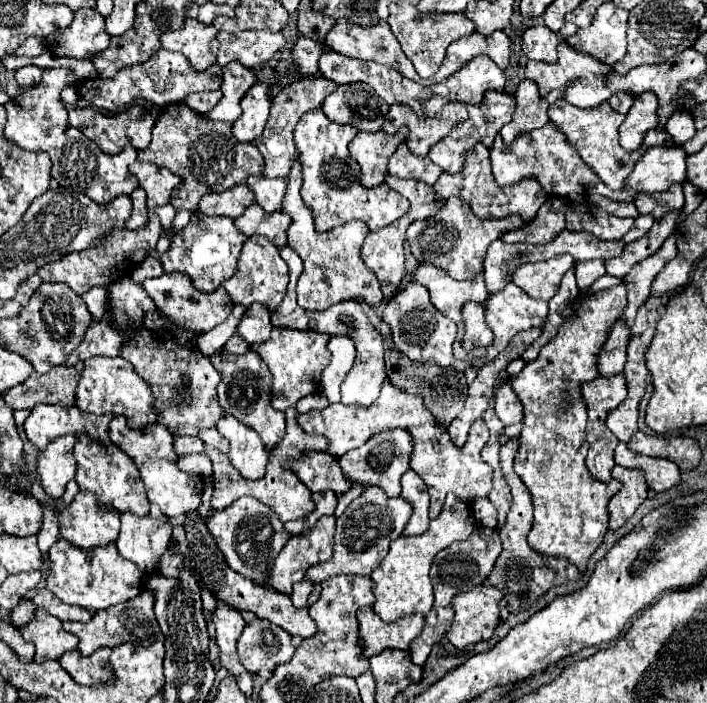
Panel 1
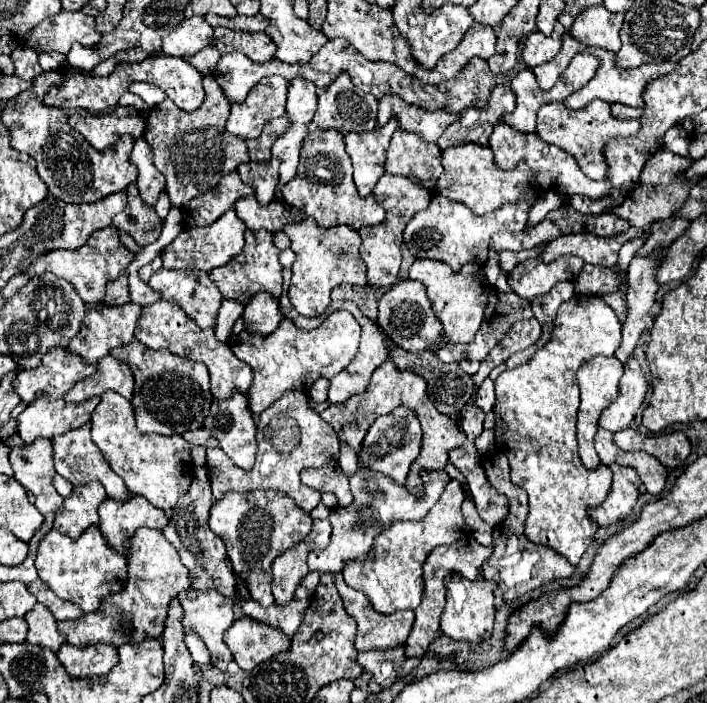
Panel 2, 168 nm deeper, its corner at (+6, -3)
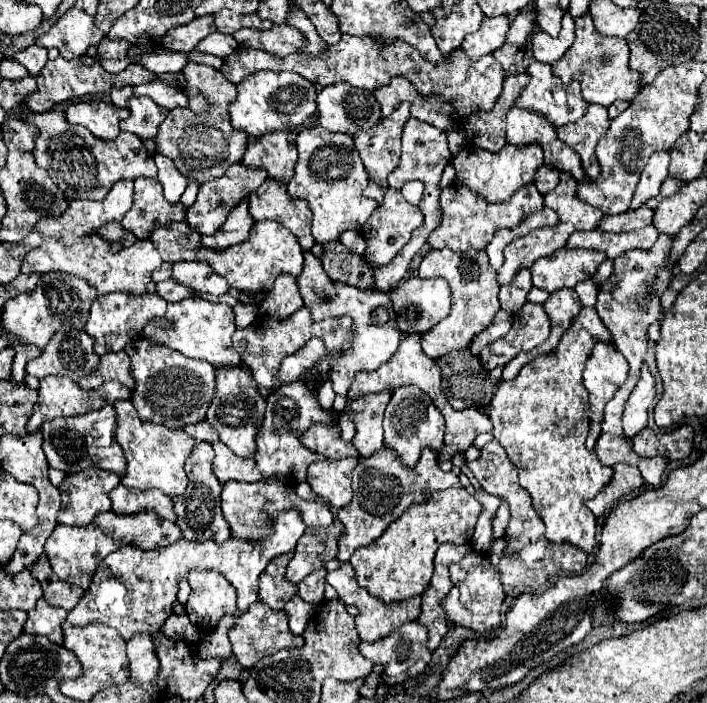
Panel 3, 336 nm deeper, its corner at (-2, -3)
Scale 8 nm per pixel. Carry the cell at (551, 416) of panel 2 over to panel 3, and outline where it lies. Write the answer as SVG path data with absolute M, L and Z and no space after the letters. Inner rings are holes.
M584 307L580 315L572 321L572 327L562 337L558 349L552 355L538 355L532 363L528 363L514 381L502 381L492 401L486 405L486 415L494 423L494 437L504 447L510 461L518 467L520 485L528 489L532 495L536 513L542 517L546 525L546 539L552 543L572 543L586 553L592 553L596 539L596 517L586 507L586 501L592 499L602 487L612 479L612 467L606 467L598 461L594 451L586 449L588 435L588 391L582 385L584 363L596 345L596 341L612 343L608 329L596 315L594 307Z

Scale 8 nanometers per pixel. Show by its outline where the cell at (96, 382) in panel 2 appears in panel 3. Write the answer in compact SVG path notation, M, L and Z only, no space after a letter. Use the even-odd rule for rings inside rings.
M116 351L116 353L108 353L100 357L98 367L92 371L92 375L86 375L78 381L78 385L82 389L96 389L100 387L104 381L108 379L116 379L122 385L126 385L130 391L134 389L134 379L130 375L130 357L124 351Z

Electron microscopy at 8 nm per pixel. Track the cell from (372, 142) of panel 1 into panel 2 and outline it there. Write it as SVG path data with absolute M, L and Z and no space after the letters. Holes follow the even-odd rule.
M390 119L384 127L376 127L376 131L344 135L346 151L354 165L354 183L362 197L370 195L384 175L386 149L396 129L398 119Z

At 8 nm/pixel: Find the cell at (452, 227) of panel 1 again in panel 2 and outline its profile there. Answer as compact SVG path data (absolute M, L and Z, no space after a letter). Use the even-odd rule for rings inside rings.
M434 193L428 209L420 211L404 229L404 245L418 259L436 259L450 265L452 271L460 271L466 263L486 263L486 251L490 245L490 237L502 229L512 233L520 233L526 225L528 211L524 207L502 207L492 215L476 215L462 203L444 199Z

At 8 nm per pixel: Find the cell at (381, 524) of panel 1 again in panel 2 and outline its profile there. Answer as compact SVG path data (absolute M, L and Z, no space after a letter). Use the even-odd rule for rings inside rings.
M360 469L350 479L350 491L354 501L348 507L336 507L330 511L332 523L332 539L324 551L312 551L308 555L308 569L318 573L340 573L346 561L362 561L374 547L374 539L388 529L396 521L420 521L428 513L428 509L440 499L446 483L450 481L446 471L426 471L424 473L424 487L426 497L424 503L420 499L412 499L404 487L396 487L392 481L384 479L384 475L376 475L374 471Z

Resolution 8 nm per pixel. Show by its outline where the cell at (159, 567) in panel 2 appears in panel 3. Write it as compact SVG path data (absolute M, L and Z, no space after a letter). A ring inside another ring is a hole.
M296 509L280 511L272 517L272 535L250 541L230 537L222 545L208 541L186 541L174 543L172 547L154 551L140 551L136 547L124 547L108 559L104 559L92 577L90 589L84 593L80 603L68 613L68 621L72 625L88 625L88 623L104 623L114 627L124 641L130 641L136 633L156 633L160 631L160 623L168 619L172 613L172 603L178 593L178 579L186 577L190 569L212 569L220 571L238 591L238 609L244 613L252 603L258 601L258 577L266 569L268 561L294 549L296 541L302 537L306 525L300 519Z

